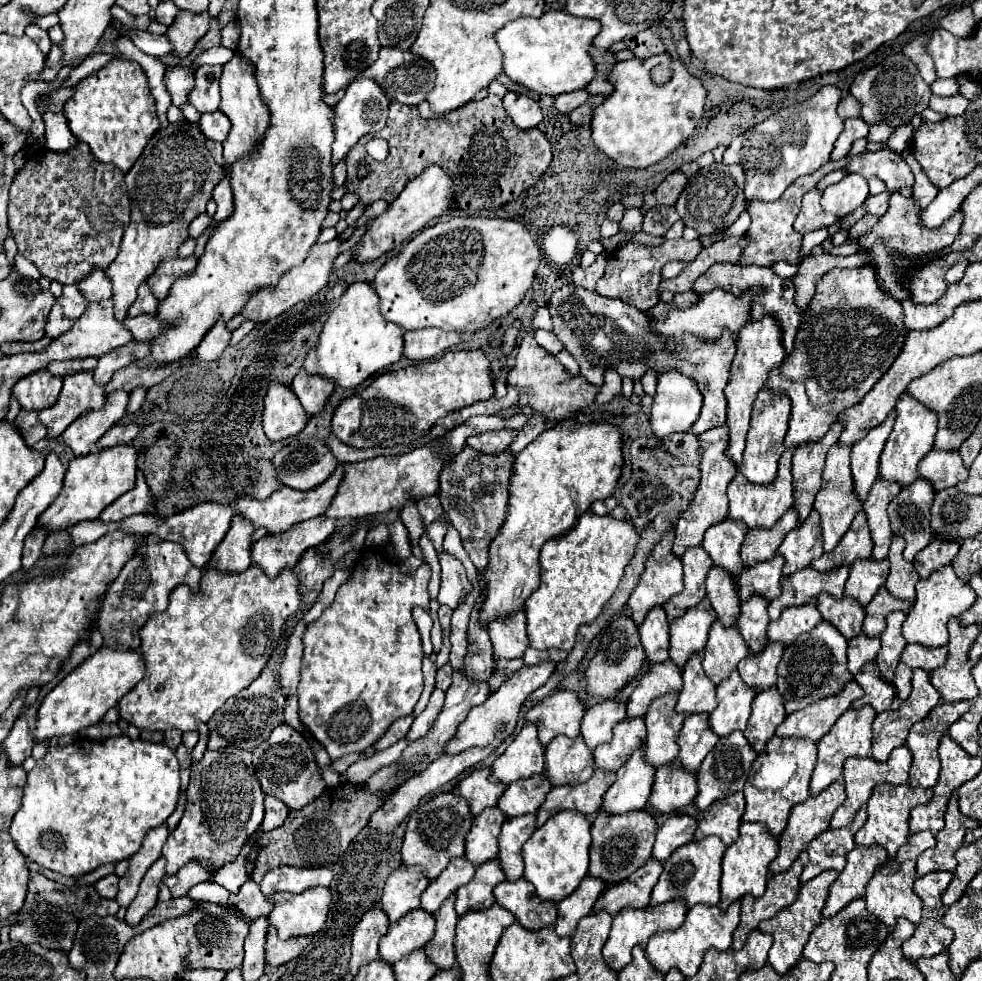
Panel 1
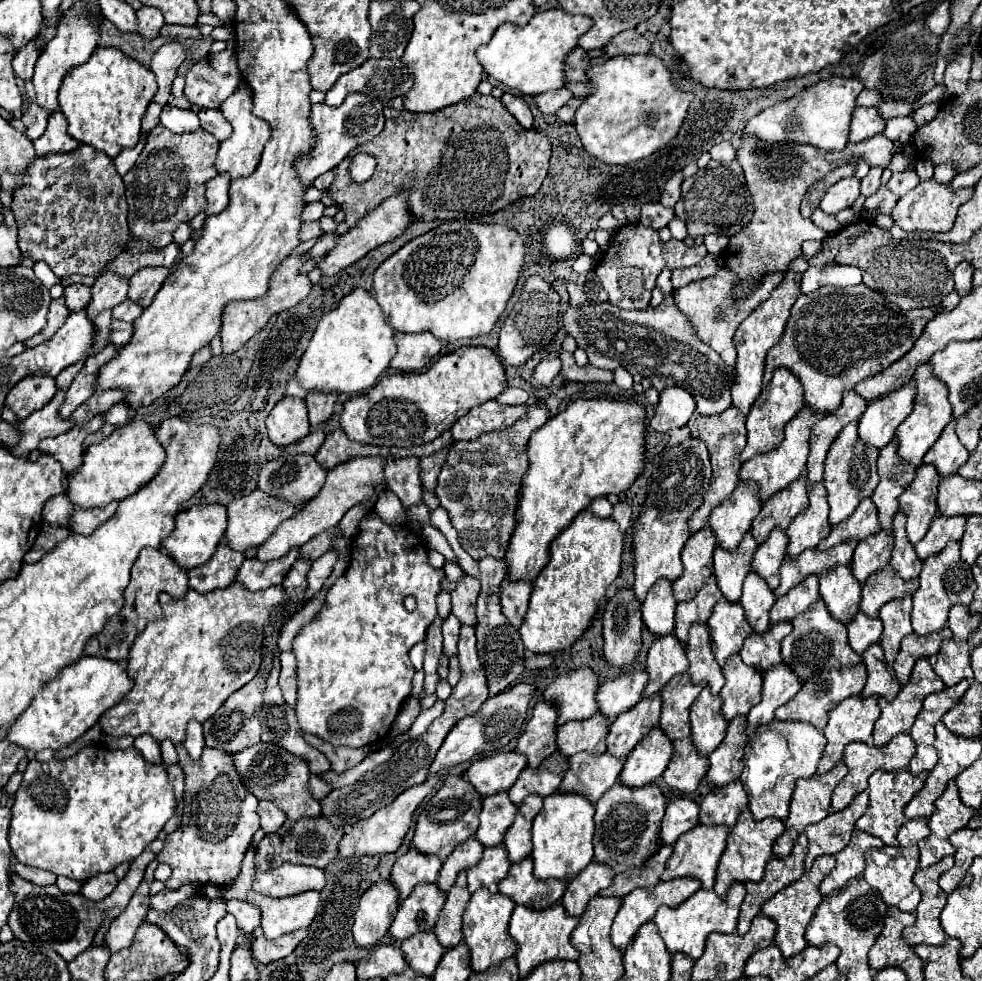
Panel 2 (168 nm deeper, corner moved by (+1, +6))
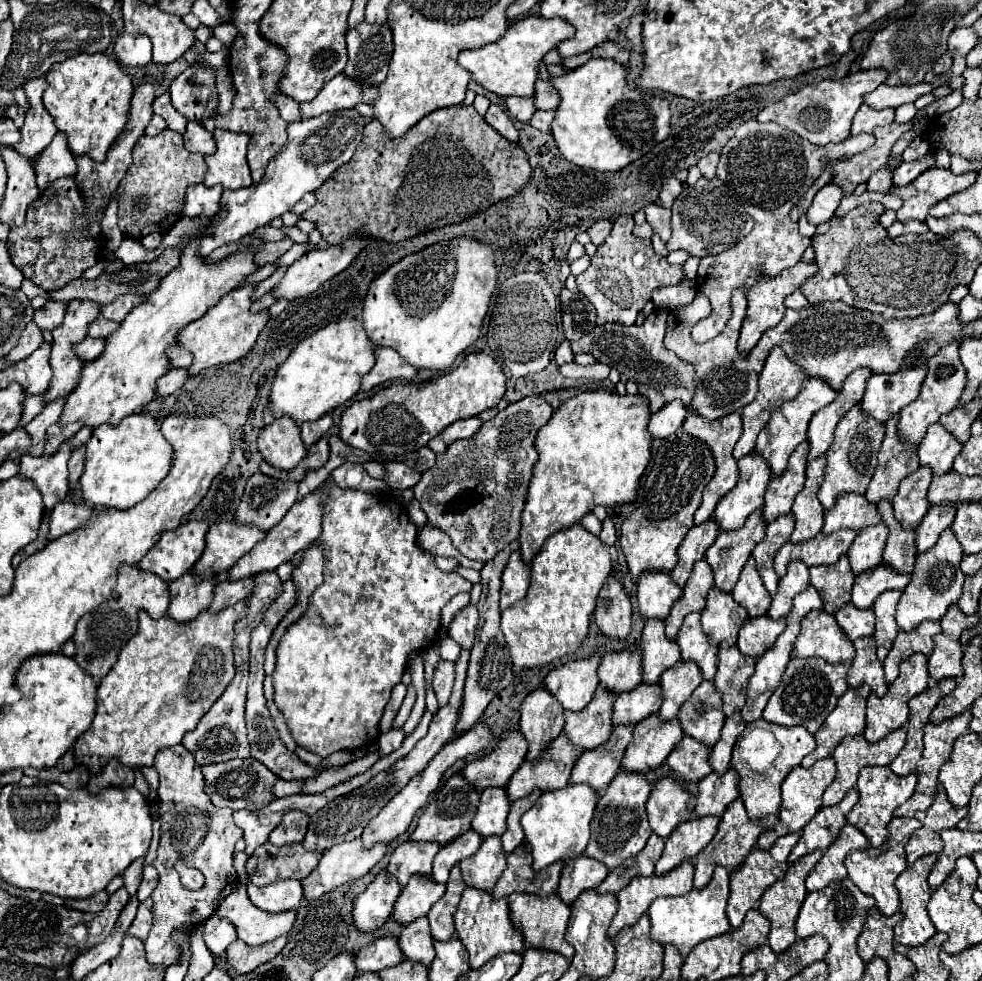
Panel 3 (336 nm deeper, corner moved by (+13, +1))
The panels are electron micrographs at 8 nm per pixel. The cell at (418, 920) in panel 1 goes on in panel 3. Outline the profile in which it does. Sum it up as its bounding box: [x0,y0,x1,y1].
[393,875,445,925]

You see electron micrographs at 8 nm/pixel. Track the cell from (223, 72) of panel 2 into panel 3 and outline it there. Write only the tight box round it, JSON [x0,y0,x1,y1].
[169,67,217,123]

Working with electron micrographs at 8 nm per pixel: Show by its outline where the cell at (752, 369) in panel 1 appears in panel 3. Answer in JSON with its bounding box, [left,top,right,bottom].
[739,261,819,355]

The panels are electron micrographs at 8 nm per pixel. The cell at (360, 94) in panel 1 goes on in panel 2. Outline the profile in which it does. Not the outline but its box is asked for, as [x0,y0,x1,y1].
[297,92,383,186]

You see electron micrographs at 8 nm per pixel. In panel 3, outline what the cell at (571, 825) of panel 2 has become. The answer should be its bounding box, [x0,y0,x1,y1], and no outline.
[521,783,597,871]

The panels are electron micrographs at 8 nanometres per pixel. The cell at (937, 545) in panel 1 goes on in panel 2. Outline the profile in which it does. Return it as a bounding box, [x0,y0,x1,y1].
[915,514,965,560]

